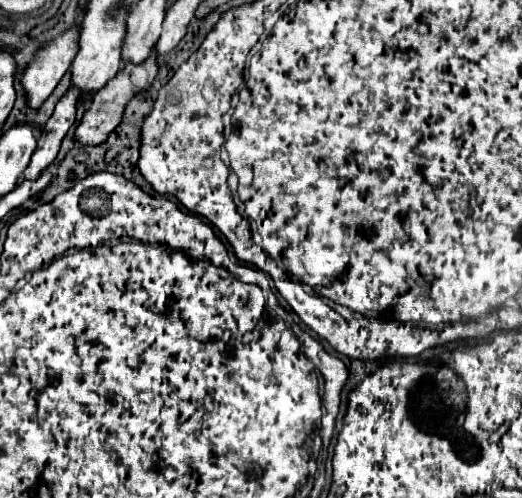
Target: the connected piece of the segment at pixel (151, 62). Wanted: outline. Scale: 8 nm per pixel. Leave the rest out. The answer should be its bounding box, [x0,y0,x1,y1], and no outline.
[76,50,160,144]

